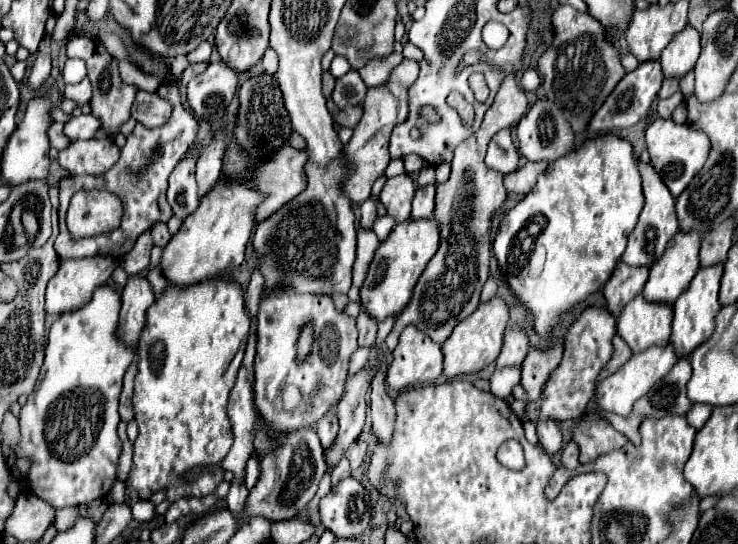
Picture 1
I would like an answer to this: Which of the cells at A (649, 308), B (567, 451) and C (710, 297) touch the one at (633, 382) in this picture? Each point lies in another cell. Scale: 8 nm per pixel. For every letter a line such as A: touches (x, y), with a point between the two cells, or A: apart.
A: touches (650, 346)
B: apart
C: touches (675, 348)

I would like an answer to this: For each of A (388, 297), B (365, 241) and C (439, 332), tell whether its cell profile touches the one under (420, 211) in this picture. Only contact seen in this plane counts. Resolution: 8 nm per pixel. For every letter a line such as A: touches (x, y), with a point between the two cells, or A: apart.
A: touches (421, 218)
B: apart
C: touches (434, 200)

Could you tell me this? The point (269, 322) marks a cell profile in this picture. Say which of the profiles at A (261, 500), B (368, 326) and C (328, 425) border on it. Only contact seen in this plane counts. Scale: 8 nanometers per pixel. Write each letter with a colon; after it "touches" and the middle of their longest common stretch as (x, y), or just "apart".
A: touches (295, 429)
B: touches (358, 332)
C: touches (323, 415)

